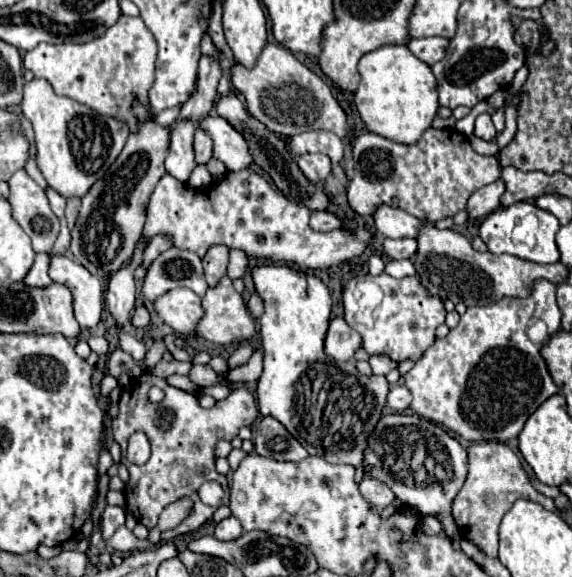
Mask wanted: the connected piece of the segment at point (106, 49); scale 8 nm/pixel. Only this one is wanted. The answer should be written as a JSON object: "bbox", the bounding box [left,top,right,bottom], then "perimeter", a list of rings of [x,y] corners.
{"bbox":[24,16,156,130],"perimeter":[[[120,16],[120,22],[110,26],[104,32],[104,38],[96,38],[96,42],[64,42],[60,46],[38,44],[24,56],[24,66],[32,70],[36,78],[48,80],[56,94],[70,96],[76,102],[90,106],[98,114],[124,118],[132,130],[138,126],[138,120],[132,118],[132,102],[136,98],[148,106],[148,86],[152,86],[154,62],[156,40],[144,26],[142,18],[130,16]]]}

